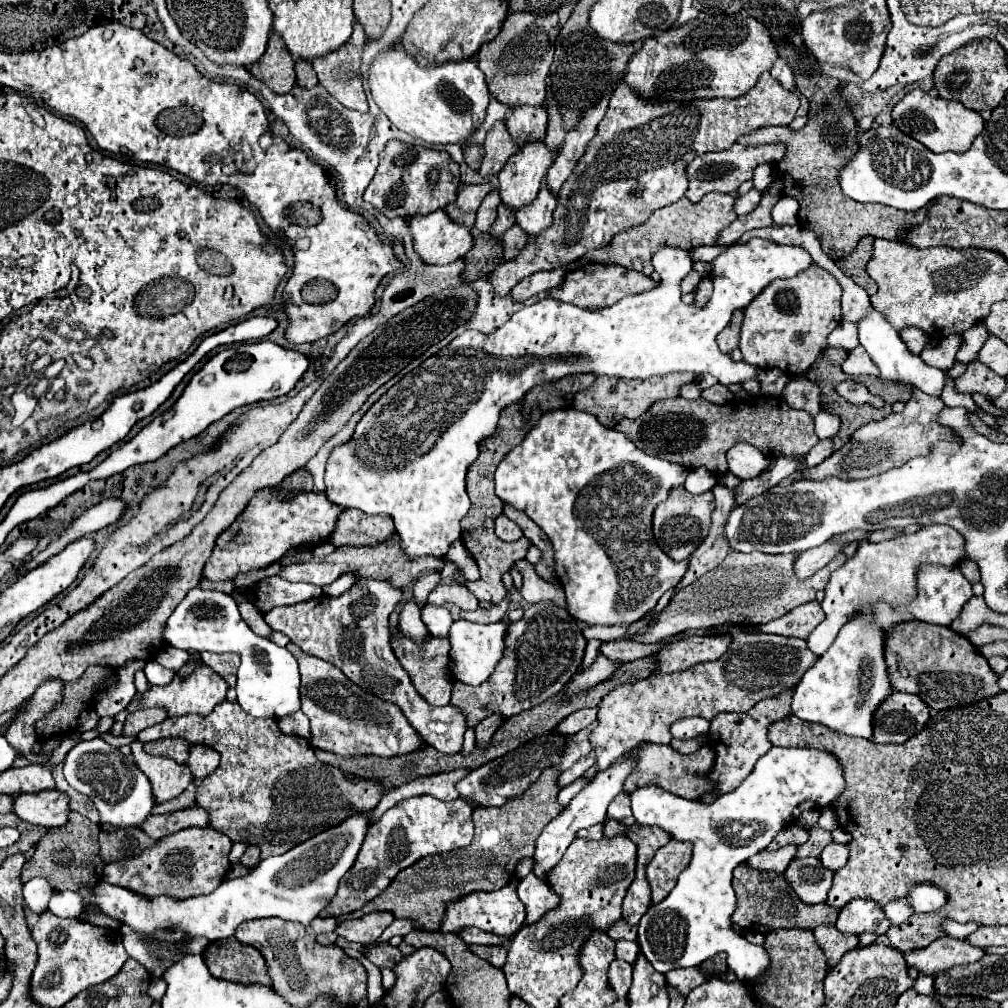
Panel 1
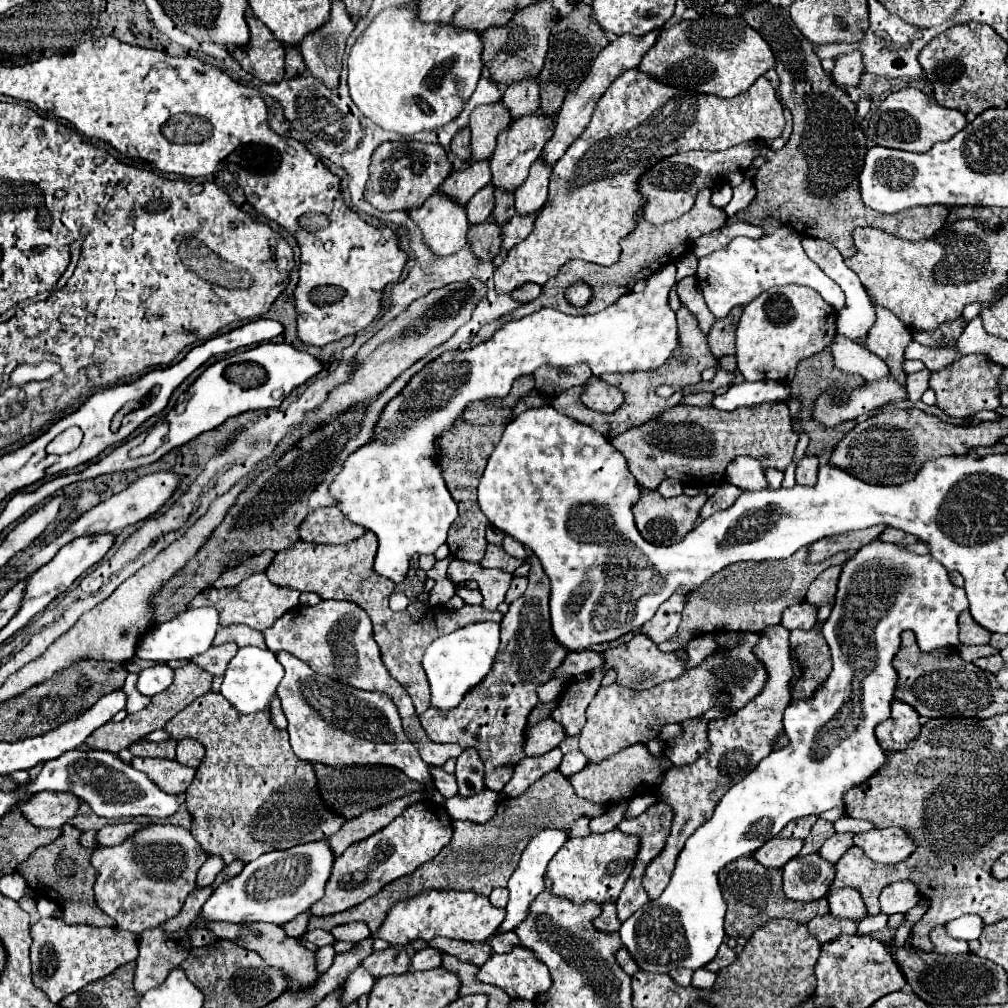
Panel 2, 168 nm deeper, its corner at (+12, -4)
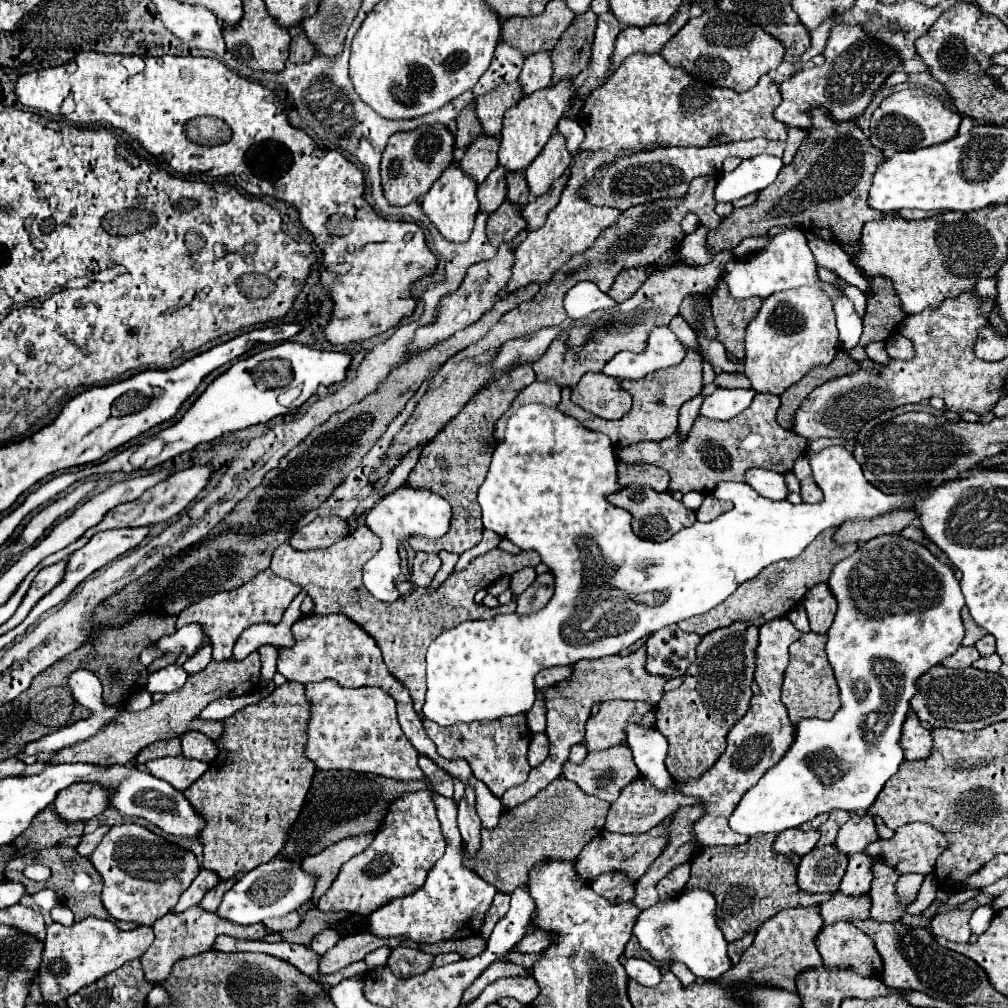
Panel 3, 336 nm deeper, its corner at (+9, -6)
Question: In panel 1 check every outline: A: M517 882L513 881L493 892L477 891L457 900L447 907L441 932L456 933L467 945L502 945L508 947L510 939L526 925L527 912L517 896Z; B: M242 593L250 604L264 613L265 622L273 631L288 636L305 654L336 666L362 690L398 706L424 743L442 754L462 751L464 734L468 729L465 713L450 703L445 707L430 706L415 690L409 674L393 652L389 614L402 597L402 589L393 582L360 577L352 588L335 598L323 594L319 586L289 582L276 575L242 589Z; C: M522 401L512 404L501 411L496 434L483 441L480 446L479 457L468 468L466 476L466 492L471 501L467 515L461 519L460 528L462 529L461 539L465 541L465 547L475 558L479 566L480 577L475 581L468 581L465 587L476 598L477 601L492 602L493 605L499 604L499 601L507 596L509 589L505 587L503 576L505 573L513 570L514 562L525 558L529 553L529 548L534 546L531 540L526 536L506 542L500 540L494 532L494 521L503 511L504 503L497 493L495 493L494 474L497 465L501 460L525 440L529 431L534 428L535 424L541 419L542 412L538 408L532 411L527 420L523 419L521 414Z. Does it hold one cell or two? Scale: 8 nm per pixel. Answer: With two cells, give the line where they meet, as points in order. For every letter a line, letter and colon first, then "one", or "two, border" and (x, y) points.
A: two, border (456, 933), (463, 926), (471, 925), (482, 931), (509, 939)
B: two, border (322, 593), (315, 598), (312, 597), (297, 603), (269, 608), (264, 613)
C: one

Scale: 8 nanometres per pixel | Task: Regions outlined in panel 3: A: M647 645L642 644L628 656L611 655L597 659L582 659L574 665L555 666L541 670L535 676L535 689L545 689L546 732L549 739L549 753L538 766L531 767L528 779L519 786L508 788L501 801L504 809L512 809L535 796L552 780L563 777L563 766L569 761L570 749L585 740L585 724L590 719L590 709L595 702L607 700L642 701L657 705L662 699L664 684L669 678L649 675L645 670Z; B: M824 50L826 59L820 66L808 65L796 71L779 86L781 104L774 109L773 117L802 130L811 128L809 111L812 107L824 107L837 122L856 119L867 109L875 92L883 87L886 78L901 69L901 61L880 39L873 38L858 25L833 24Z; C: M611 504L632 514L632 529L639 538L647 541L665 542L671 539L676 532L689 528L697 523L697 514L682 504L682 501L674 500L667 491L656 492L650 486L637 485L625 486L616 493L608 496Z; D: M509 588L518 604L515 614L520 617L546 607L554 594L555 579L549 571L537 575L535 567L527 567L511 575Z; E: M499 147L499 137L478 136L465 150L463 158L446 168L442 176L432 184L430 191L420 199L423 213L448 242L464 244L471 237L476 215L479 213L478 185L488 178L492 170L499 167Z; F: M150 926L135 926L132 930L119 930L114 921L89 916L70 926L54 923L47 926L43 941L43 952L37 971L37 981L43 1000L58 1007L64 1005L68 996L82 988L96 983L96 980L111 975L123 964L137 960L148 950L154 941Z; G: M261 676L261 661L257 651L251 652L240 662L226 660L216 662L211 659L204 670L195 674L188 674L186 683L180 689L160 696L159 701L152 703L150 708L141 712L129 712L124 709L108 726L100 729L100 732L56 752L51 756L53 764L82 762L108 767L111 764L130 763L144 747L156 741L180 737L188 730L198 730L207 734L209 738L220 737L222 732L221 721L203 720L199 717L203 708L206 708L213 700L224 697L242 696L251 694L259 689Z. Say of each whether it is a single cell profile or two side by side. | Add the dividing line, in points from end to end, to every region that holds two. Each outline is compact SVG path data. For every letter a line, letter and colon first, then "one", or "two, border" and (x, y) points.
A: two, border (573, 665), (572, 673), (567, 679), (561, 680), (545, 689)
B: one
C: one
D: two, border (537, 575), (523, 592), (514, 598)
E: two, border (457, 163), (467, 173), (477, 185)
F: one
G: one

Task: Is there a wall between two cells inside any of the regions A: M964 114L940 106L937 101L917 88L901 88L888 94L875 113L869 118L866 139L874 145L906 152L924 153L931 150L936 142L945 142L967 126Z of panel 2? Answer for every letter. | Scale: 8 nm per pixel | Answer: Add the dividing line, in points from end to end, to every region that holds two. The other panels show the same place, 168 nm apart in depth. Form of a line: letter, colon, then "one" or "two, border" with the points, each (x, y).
A: one

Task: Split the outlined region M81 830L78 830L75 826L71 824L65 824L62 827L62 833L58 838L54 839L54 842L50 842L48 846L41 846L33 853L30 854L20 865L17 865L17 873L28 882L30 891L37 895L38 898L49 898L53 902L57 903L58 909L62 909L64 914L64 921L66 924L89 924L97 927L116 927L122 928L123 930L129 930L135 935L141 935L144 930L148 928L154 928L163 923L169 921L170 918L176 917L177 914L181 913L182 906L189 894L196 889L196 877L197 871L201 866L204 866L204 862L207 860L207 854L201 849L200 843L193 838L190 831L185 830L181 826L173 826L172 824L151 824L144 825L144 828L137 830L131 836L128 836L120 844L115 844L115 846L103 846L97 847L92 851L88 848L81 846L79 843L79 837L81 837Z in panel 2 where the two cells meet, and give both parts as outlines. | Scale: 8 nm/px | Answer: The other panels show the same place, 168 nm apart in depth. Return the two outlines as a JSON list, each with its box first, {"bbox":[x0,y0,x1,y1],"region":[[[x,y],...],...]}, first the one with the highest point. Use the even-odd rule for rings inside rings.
[{"bbox":[17,824,116,927],"region":[[[71,824],[62,827],[62,833],[48,846],[41,846],[20,865],[17,873],[28,882],[30,891],[38,898],[49,898],[62,909],[66,924],[89,924],[97,927],[116,927],[116,922],[99,909],[94,897],[96,872],[91,865],[92,851],[81,846],[81,830]]]},{"bbox":[91,824,207,935],"region":[[[172,824],[144,825],[115,846],[97,847],[92,850],[91,865],[96,872],[94,897],[99,909],[116,922],[116,928],[141,935],[144,930],[154,928],[181,913],[189,894],[196,889],[197,871],[207,860],[207,854],[190,831]]]}]

